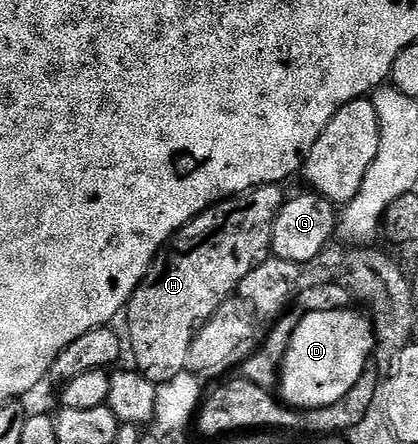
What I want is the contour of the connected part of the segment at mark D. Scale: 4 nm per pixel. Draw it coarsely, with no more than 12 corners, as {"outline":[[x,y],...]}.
{"outline":[[308,314],[280,371],[292,409],[331,406],[376,352],[371,317]]}

